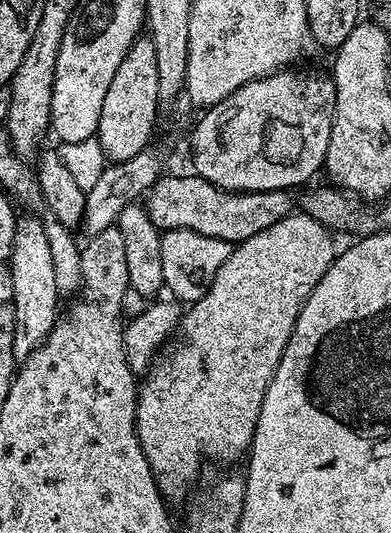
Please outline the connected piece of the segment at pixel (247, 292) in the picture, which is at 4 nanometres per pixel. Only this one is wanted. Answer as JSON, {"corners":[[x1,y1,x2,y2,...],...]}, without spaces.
{"corners":[[300,212,289,214,283,220,279,220,279,224,271,224,271,228,263,228,263,232,255,232,255,236,236,243,231,256,227,256,227,264,223,264,223,268,219,268,219,272,215,272,215,280,211,284,211,288,207,288,205,295,184,311,179,323,179,334,189,338,189,342,175,343,176,341,174,341,154,361,151,369,144,375,143,381,145,383,142,381,137,391,137,439,153,473,153,479,157,481,157,489,160,490,162,498,172,500,172,498,183,497,192,488,193,481,196,480,205,458,210,458,213,462,233,462,236,458,241,457,242,459,249,447,253,445,257,421,263,408,263,396,267,396,267,388,271,384,273,374,279,368,279,360,283,360,283,352,287,348,287,340,291,340,295,320,299,320,299,312,303,308,303,304,307,304,315,284,319,284,319,280,323,280,327,268,331,268,333,263,335,257,333,238,334,235,319,220]]}

